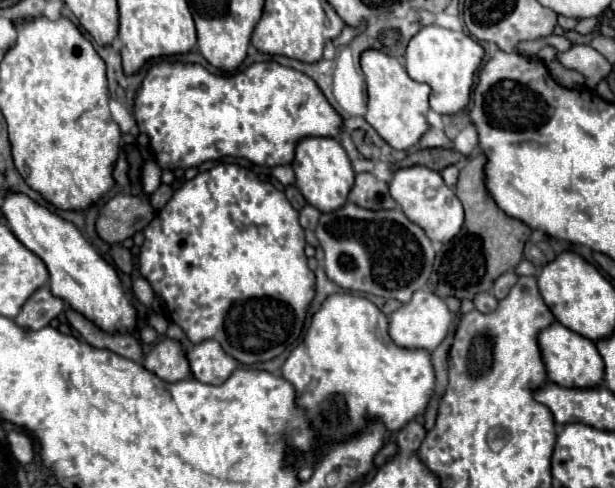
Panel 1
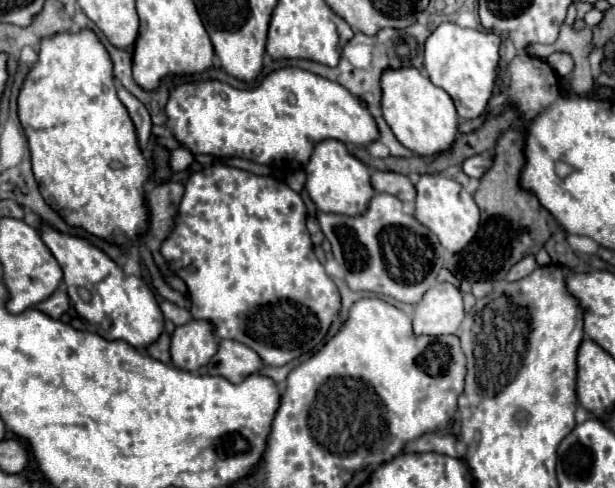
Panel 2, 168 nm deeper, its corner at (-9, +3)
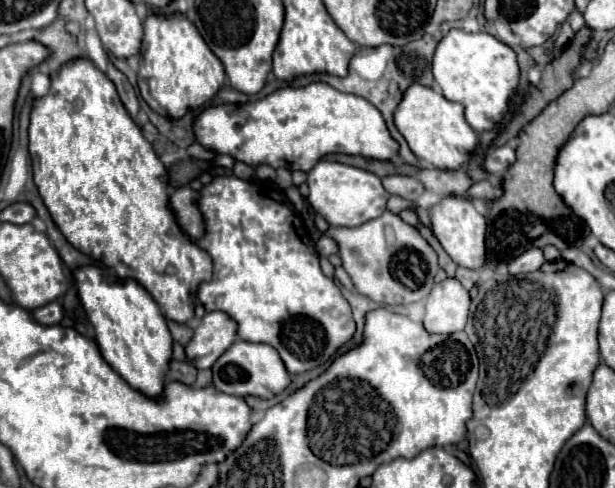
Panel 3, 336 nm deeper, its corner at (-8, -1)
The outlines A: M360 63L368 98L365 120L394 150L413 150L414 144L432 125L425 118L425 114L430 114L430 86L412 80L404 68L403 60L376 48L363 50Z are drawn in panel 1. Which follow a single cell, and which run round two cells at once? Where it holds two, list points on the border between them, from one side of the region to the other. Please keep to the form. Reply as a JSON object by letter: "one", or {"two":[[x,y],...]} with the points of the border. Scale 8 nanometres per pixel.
{"A":"one"}

